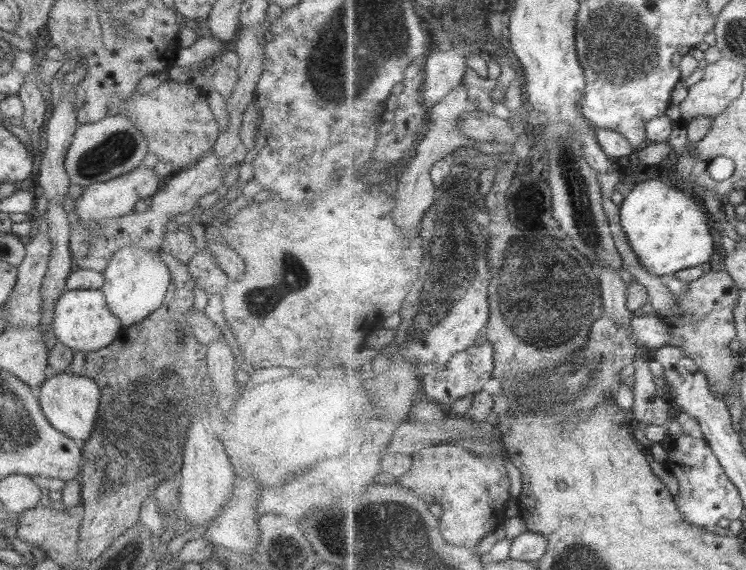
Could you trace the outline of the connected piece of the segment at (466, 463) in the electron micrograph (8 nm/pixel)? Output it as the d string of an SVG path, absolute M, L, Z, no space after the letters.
M445 442L432 445L414 452L412 455L414 466L412 472L402 476L396 482L403 488L414 491L415 494L430 503L441 504L444 515L442 516L442 534L444 543L475 551L478 545L489 533L498 529L501 525L498 522L498 514L506 512L506 506L510 501L510 472L506 468L504 458L496 456L495 458L486 458L479 456L475 451L459 446L458 444Z

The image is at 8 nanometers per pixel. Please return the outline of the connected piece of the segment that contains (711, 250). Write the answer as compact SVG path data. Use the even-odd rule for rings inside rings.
M670 178L650 179L637 185L621 206L624 232L648 272L658 276L694 267L707 267L717 253L713 223L705 204L693 192L680 190Z

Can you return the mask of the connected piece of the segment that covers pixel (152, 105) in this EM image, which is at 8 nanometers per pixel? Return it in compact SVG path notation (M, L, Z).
M166 80L154 91L148 94L140 94L135 90L132 96L127 98L123 104L123 112L129 119L147 136L149 142L149 152L154 153L159 161L171 162L173 164L173 174L186 170L186 168L196 164L198 160L213 152L215 140L219 137L216 119L208 106L207 91L192 84L180 85L174 81Z

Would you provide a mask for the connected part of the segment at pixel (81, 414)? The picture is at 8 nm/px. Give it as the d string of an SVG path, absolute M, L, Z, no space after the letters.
M73 372L56 373L41 384L39 403L48 422L56 429L73 438L86 440L97 419L101 390L90 377L75 375Z

